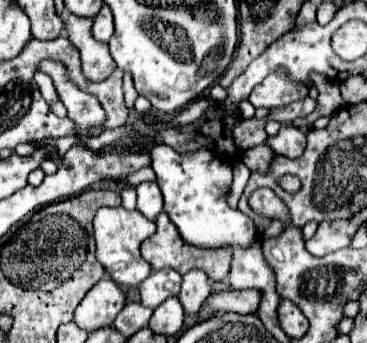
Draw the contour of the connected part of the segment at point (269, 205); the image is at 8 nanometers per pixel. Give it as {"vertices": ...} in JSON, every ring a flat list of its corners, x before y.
{"vertices":[[259,188,257,192,253,192,251,196,251,206,255,212,267,216,267,218,279,218,279,220,287,220,287,208,283,206,283,202,275,196,273,190,269,188]]}

